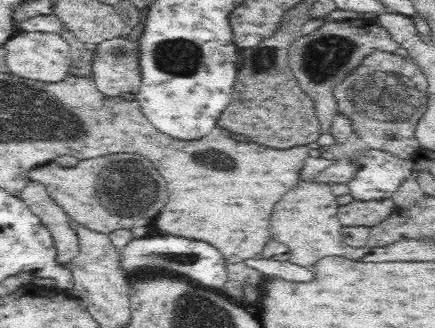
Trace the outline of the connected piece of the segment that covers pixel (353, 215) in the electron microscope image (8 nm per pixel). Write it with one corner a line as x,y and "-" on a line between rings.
392,199
377,201
356,200
338,206
337,218
344,227
364,226
372,228
382,223
390,212
396,209

